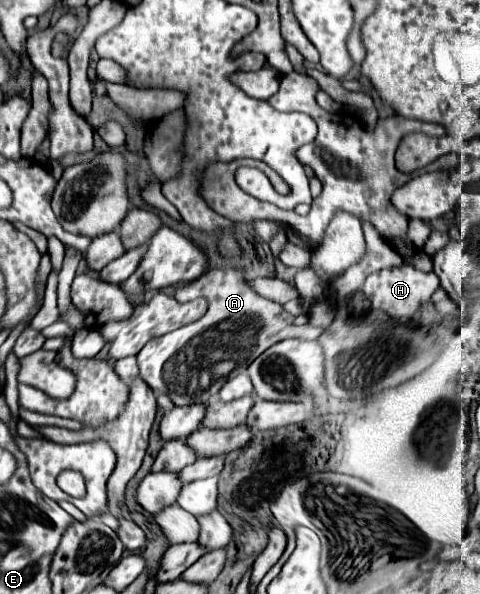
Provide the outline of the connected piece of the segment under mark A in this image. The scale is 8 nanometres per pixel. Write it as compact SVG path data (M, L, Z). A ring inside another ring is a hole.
M235 268L211 270L175 292L177 302L189 302L199 296L207 296L209 300L209 310L203 318L165 336L151 338L137 354L141 378L155 392L167 394L175 406L207 404L229 378L245 372L259 354L275 342L281 342L281 338L317 340L323 334L323 328L315 326L309 330L295 328L293 316L289 316L281 304L255 294L245 284L243 272Z

